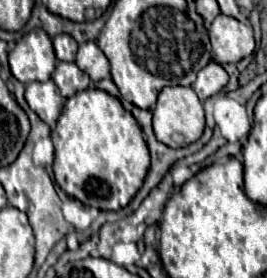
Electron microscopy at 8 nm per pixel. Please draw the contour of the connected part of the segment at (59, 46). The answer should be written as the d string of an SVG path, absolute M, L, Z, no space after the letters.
M59 34L59 36L53 38L53 48L55 48L57 60L75 62L75 54L77 54L79 44L69 34Z

